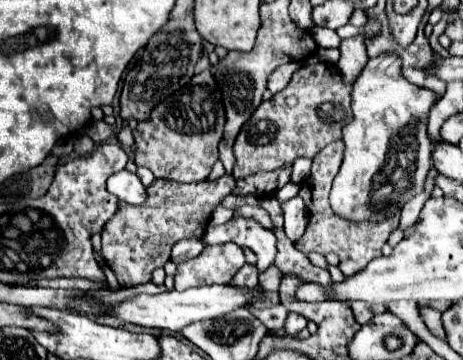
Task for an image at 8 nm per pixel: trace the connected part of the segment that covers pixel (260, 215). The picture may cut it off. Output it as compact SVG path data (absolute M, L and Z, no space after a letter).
M241 206L241 208L235 212L235 216L247 216L247 218L253 218L253 220L257 220L263 228L273 230L273 222L271 222L269 214L267 214L261 206Z

